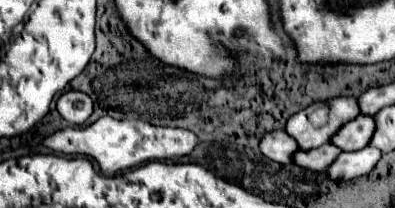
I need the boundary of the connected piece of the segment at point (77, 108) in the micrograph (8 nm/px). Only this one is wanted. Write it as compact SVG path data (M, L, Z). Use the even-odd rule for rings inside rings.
M66 91L58 97L58 113L72 125L82 125L92 115L92 99L82 91Z

